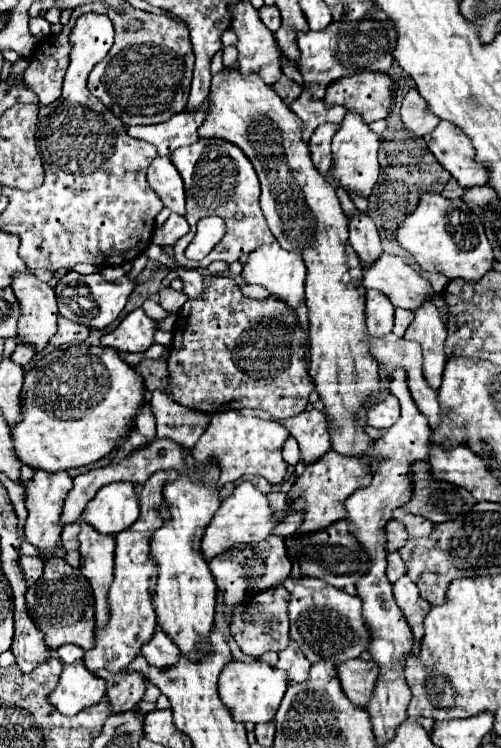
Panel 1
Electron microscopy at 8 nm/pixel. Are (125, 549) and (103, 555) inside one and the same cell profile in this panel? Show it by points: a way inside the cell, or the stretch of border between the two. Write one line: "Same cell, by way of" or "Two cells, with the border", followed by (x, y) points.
Two cells, with the border (97, 626), (103, 627), (109, 619), (107, 596), (113, 581), (115, 536)

